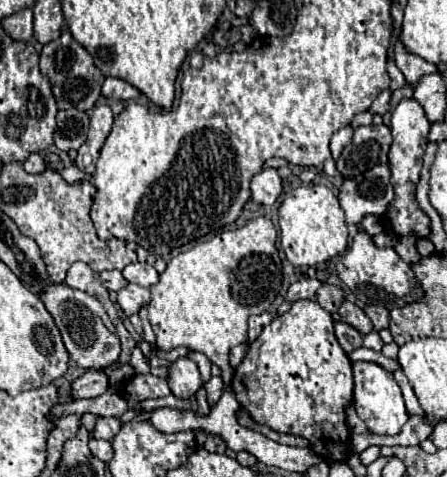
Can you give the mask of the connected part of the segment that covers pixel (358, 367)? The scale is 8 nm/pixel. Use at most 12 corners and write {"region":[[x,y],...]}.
{"region":[[354,363],[354,407],[366,429],[398,435],[410,415],[392,373]]}

